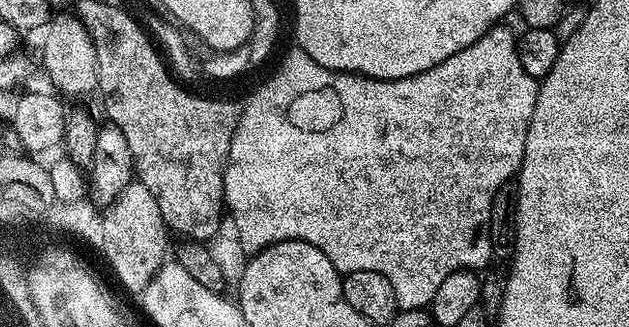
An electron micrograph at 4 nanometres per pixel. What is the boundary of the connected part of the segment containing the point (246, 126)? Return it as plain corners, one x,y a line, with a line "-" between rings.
508,24
491,26
478,40
474,40
474,44
470,44
470,48
462,48
462,52
454,52
454,56
450,56
450,60
442,60
442,64
438,64
434,68
430,68
421,74
395,78
394,80
365,78
362,74
346,74
338,70
322,68
322,64
310,60
310,56
302,49
293,48
293,50
286,51
284,59
280,62
280,67
249,96
248,103
246,101
243,103
240,111
240,123
230,144
228,166
224,169
224,204
230,218
232,214
232,222
236,225
236,234
240,237
241,244
248,249
248,252
262,250
265,246
272,246
275,242
290,241
314,244
314,248
318,248
318,252
322,252
326,256
326,260
330,260
330,264
334,264
334,268
339,270
341,275
365,270
366,272
378,272
382,276
386,276
386,280
390,280
390,288
394,288
394,300
400,310
423,310
431,307
434,292
438,292
438,288
442,285
442,280
446,280
446,276
450,276
455,270
480,272
480,269
488,261
492,262
494,258
490,240
492,201
499,190
507,187
519,175
520,165
524,159
524,149
526,148
526,132
530,128
530,120
534,116
534,104
538,100
539,92
539,87
534,86
534,79
526,72
526,68
522,68
522,60
518,60
517,35
515,33
512,35
511,28
504,25

